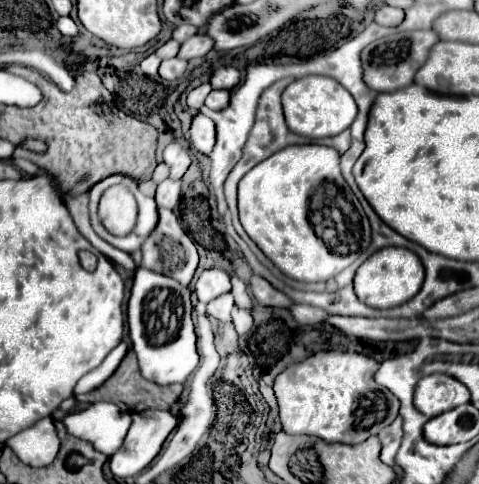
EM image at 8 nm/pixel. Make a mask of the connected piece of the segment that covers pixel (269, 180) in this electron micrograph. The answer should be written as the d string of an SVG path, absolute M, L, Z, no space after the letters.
M292 145L258 163L238 185L238 211L244 231L290 279L304 283L328 281L356 259L354 253L334 255L324 241L316 237L308 219L310 195L326 181L346 185L340 173L340 153L324 145Z

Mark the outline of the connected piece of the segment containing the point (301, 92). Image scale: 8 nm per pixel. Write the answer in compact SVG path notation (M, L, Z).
M308 75L292 81L282 93L282 107L288 129L308 139L334 137L348 129L356 117L356 103L352 95L338 81L324 75Z

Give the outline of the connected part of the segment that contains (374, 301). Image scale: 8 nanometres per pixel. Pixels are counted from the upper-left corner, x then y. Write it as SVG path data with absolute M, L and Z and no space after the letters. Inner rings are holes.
M384 247L376 251L374 255L370 255L360 265L354 277L354 291L358 299L366 303L368 307L390 309L390 307L398 307L410 301L410 297L414 297L420 291L422 281L424 281L424 269L418 255L414 255L412 251L404 247Z

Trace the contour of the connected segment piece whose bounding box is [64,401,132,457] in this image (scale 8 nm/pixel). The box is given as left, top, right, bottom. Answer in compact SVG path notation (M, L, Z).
M92 403L88 409L70 413L64 425L70 435L88 441L104 455L116 453L122 447L126 431L130 427L130 415L116 409L114 403Z

